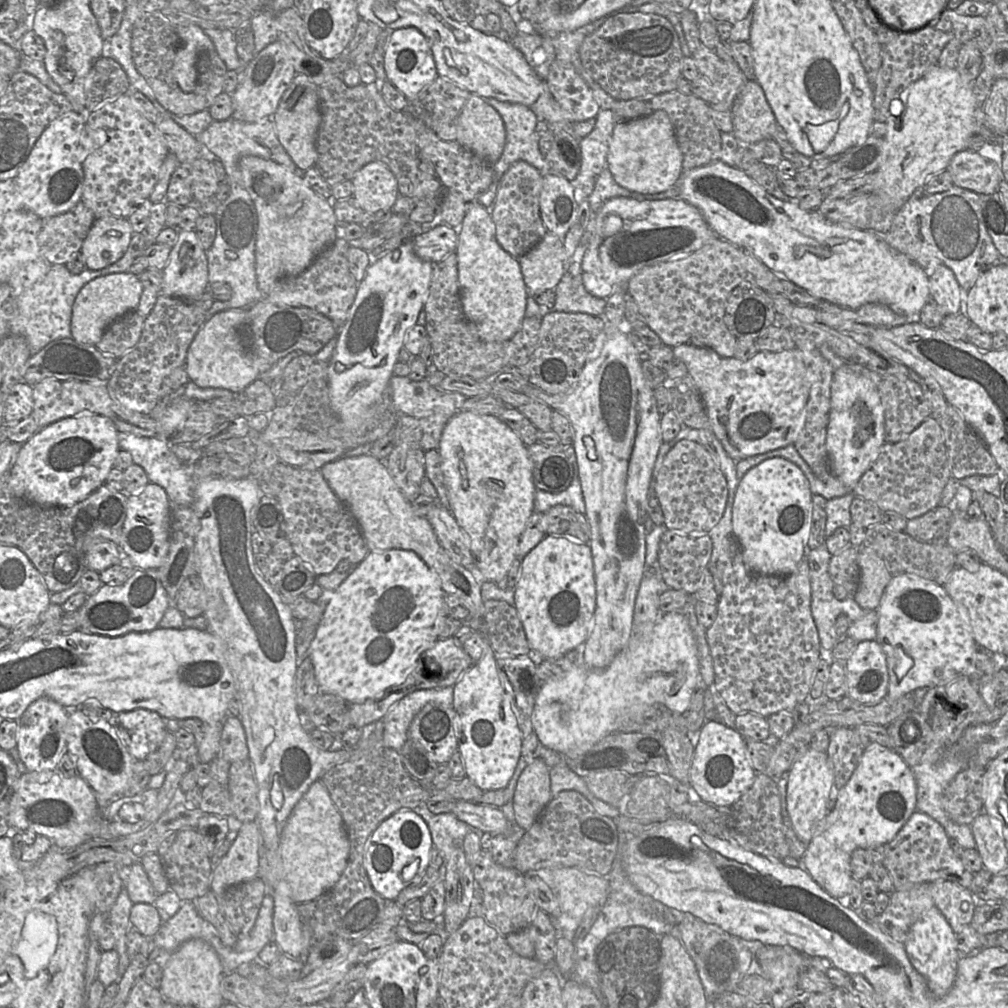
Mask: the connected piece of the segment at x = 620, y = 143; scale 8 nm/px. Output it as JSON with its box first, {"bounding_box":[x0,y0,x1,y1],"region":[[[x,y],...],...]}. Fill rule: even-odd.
{"bounding_box":[607,111,683,194],"region":[[[664,111],[618,122],[613,130],[607,155],[607,169],[621,187],[640,194],[657,194],[677,185],[683,156],[675,128]]]}

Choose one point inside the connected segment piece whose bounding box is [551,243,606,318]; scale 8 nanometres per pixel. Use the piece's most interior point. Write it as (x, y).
(571, 296)

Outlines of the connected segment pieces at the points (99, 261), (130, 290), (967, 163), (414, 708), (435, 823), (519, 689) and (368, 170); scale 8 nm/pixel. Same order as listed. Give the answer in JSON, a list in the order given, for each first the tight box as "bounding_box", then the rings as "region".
[{"bounding_box":[80,218,133,270],"region":[[[96,218],[80,249],[86,268],[100,270],[117,262],[126,252],[133,234],[126,218]]]},{"bounding_box":[71,272,143,346],"region":[[[128,272],[100,276],[86,283],[73,303],[71,338],[79,343],[96,346],[114,320],[137,308],[142,290],[143,284],[139,278]]]},{"bounding_box":[946,149,1002,196],"region":[[[970,149],[955,154],[946,170],[954,186],[981,196],[997,192],[1002,180],[998,163]]]},{"bounding_box":[382,687,453,750],"region":[[[453,687],[416,690],[393,704],[382,719],[383,746],[400,750],[415,715],[429,703],[452,706]]]},{"bounding_box":[415,806,472,865],"region":[[[417,806],[415,812],[427,823],[434,847],[447,865],[454,847],[462,846],[472,827],[458,819],[453,813],[434,814],[426,806]]]},{"bounding_box":[497,654,544,739],"region":[[[528,654],[499,658],[497,664],[506,673],[513,688],[515,699],[512,699],[512,709],[524,739],[534,732],[532,714],[544,681],[538,676],[537,664]]]},{"bounding_box":[353,161,398,212],"region":[[[372,161],[358,170],[353,179],[354,198],[366,212],[391,209],[398,197],[398,183],[389,167]]]}]

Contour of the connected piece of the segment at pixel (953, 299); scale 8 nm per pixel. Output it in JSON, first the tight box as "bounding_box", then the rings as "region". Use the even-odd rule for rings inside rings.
{"bounding_box":[929,265,961,315],"region":[[[945,265],[929,272],[930,295],[946,315],[961,313],[961,289],[953,271]]]}

